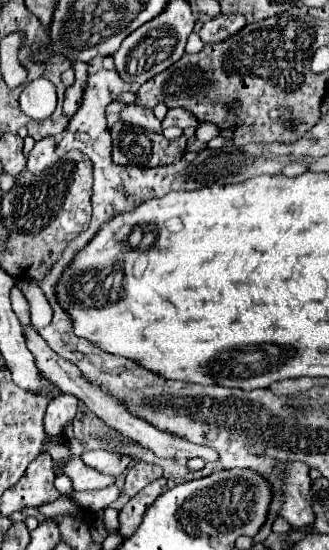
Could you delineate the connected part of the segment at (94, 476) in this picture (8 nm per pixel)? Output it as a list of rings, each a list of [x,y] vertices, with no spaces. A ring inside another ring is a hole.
[[[72,456],[64,466],[64,474],[72,480],[74,490],[98,490],[114,484],[114,476],[100,474],[98,470],[86,466],[78,456]]]

